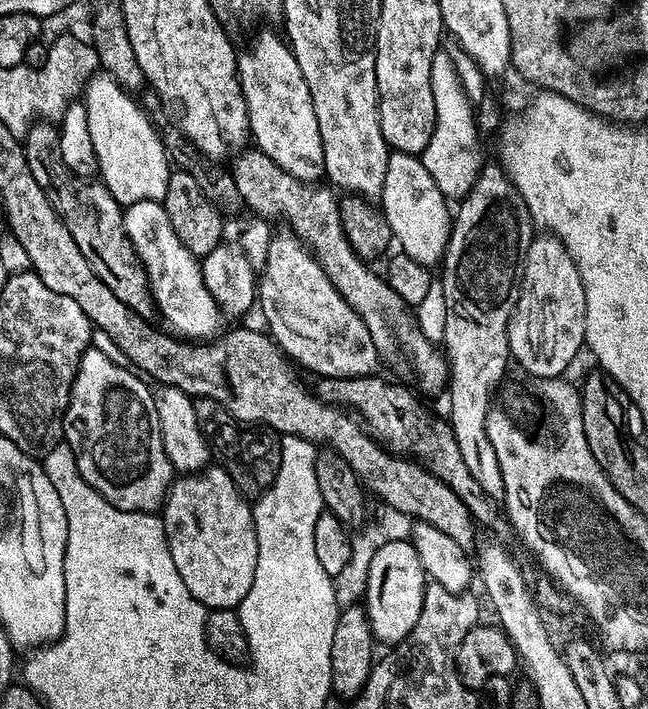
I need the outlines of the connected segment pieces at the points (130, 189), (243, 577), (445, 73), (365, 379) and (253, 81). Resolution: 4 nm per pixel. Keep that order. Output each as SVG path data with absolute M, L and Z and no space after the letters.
M97 74L82 93L90 137L99 166L98 176L110 194L127 206L143 200L163 201L170 175L170 152L165 148L161 133L148 121L140 109L137 97L127 92L118 81L107 74Z
M209 466L199 472L180 474L172 481L168 489L168 497L164 500L162 519L166 530L166 542L170 546L170 556L174 558L174 566L178 566L178 574L182 574L182 582L186 582L186 590L198 598L205 608L239 609L242 598L250 594L250 586L256 581L258 566L258 538L256 523L252 517L252 504L245 493L230 478L225 468Z
M441 50L434 54L434 62L430 66L430 86L434 90L436 125L434 134L430 134L430 142L419 153L419 158L422 166L426 166L429 171L430 178L434 178L438 190L442 190L449 201L459 202L476 185L480 169L486 163L486 157L480 153L482 135L477 128L477 113L472 101L460 87L454 62L447 51Z
M328 374L317 380L320 381L314 384L314 391L321 400L358 414L365 429L385 448L397 454L411 454L421 461L429 472L446 482L446 486L450 486L450 490L454 490L454 494L462 498L473 520L481 529L489 528L496 538L504 538L500 536L510 532L510 520L502 511L497 497L488 496L482 490L482 486L478 486L474 474L470 474L470 466L462 462L462 453L458 450L458 442L454 440L452 425L444 418L440 418L437 424L428 424L419 402L412 397L410 389L403 388L400 384L387 384L380 374Z
M276 32L258 33L252 45L236 58L236 73L250 118L248 130L255 147L270 162L278 162L294 178L316 182L324 176L324 147L322 134L318 134L314 98L310 98L310 86L306 86L306 78L302 78L302 69L285 37Z

